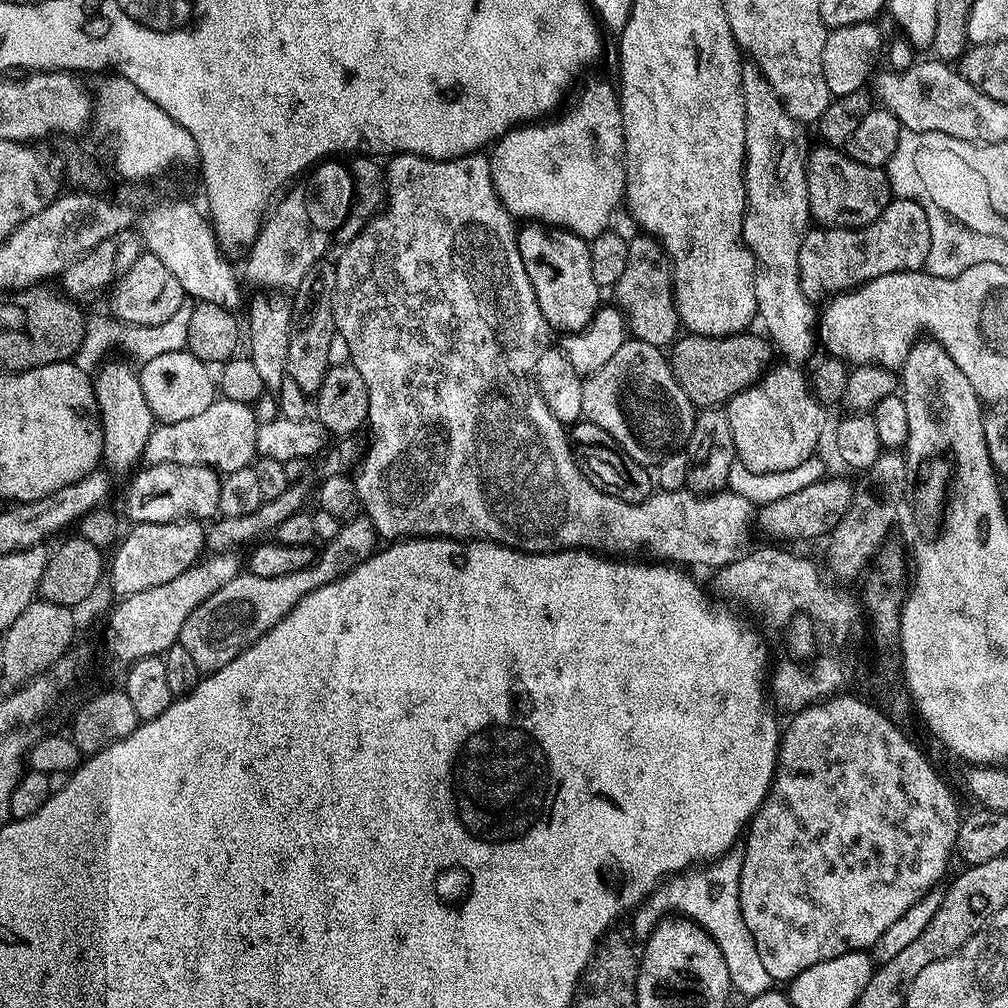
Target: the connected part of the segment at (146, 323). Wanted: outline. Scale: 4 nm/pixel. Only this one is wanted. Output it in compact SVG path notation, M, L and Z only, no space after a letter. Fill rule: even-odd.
M151 254L140 255L138 262L134 262L134 266L130 266L130 270L126 270L126 274L122 274L122 278L112 285L111 296L111 315L125 325L132 324L128 326L140 330L156 330L167 325L164 324L167 320L175 321L179 317L180 307L186 303L178 278L174 278L174 274L170 274L166 266L162 266L158 257Z

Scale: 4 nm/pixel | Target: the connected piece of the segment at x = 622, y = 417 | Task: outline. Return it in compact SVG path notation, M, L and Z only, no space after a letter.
M635 338L625 340L602 370L586 377L582 386L582 410L583 419L594 426L602 426L602 430L606 430L606 434L610 434L610 438L630 454L630 458L645 466L655 466L670 454L687 449L698 415L696 405L690 402L686 390L682 390L678 378L672 373L669 357L650 342Z

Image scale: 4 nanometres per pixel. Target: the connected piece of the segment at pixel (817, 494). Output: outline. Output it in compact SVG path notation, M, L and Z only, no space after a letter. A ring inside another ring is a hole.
M825 478L805 486L787 498L763 505L758 512L758 528L768 536L781 536L784 540L798 538L812 540L815 536L827 537L838 526L839 520L851 506L854 487L848 480Z

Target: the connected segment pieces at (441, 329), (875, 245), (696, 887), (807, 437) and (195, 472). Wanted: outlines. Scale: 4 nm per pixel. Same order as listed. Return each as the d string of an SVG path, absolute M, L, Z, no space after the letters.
M396 154L389 160L392 161L386 164L386 203L383 209L376 213L376 217L370 223L364 225L364 229L349 244L345 244L339 249L341 251L340 257L335 257L334 260L336 265L336 291L332 294L332 309L334 310L336 330L342 334L342 338L346 338L346 342L350 342L350 363L356 367L358 374L362 374L362 382L366 382L366 394L368 395L368 421L366 424L369 429L372 427L372 437L368 440L368 453L365 456L363 453L359 457L358 467L354 472L354 483L359 507L362 509L363 515L367 516L370 523L376 527L377 537L384 539L385 536L385 541L388 542L417 536L444 536L447 540L492 540L496 544L504 544L507 548L516 548L520 552L561 552L567 548L586 548L601 554L636 554L632 552L638 551L639 548L649 548L656 555L653 557L659 558L661 561L675 562L680 566L705 564L709 570L725 568L730 562L734 562L748 552L750 548L748 543L752 540L752 528L754 532L754 505L744 498L742 494L734 494L725 490L723 492L712 492L708 496L701 496L699 492L691 490L678 492L656 490L642 502L631 504L630 502L622 502L618 498L598 490L598 486L591 484L586 478L586 474L582 474L582 470L578 470L576 459L572 457L569 433L566 431L565 425L561 424L558 418L554 418L550 406L546 406L546 398L542 398L540 387L536 385L538 358L542 358L542 354L550 347L550 340L548 340L550 329L546 318L542 318L542 310L538 310L538 298L534 298L534 286L530 286L526 266L522 266L522 254L518 250L518 242L516 241L518 228L517 225L512 225L515 224L514 217L506 211L504 203L500 201L498 194L494 190L491 159L484 154L459 156L456 160L428 160L425 156Z
M894 198L879 218L865 228L816 226L808 231L798 254L800 285L808 300L824 302L841 292L859 288L868 280L923 269L929 254L930 222L926 222L926 210L913 200Z
M743 851L727 852L719 860L713 860L695 870L677 874L667 882L661 883L647 897L646 902L636 912L632 920L632 932L640 939L647 941L657 924L669 914L679 914L681 917L693 920L695 924L707 930L718 942L723 957L726 958L726 968L730 974L733 989L741 992L744 998L751 998L769 991L773 980L762 963L758 954L758 946L754 946L754 934L750 934L750 926L746 926L746 918L742 918L740 905L740 883L742 882Z
M780 362L775 366L769 367L768 371L756 381L752 387L742 390L733 400L729 400L726 405L726 411L730 418L730 431L734 434L734 450L736 451L736 459L742 466L746 466L746 470L750 470L754 474L778 474L778 470L794 470L794 466L802 466L802 462L806 462L811 456L817 455L816 447L820 444L820 439L824 436L824 412L825 405L820 403L816 393L812 391L812 386L803 367L797 366L792 362Z
M149 464L120 492L118 512L132 524L165 524L192 518L208 522L219 513L218 494L221 477L213 469L177 464Z

